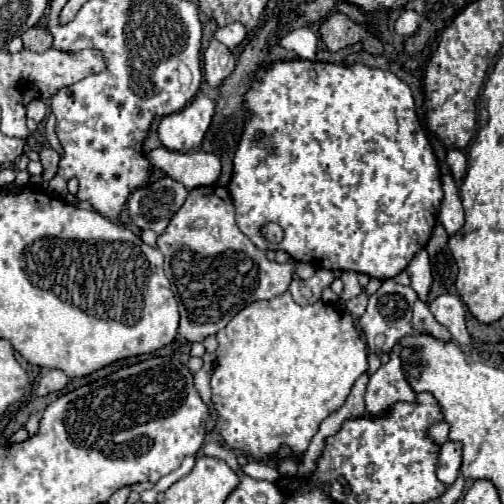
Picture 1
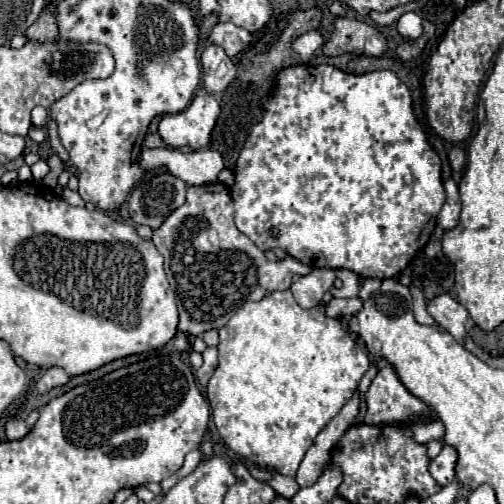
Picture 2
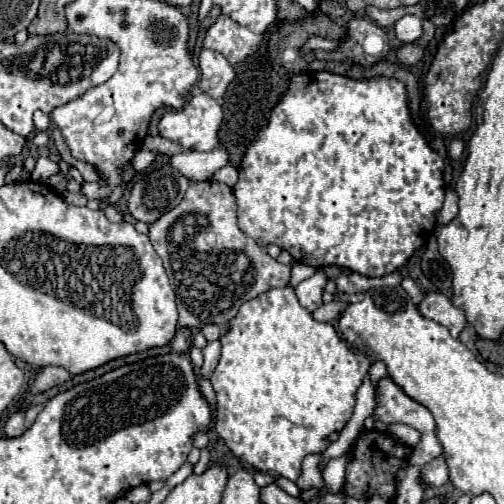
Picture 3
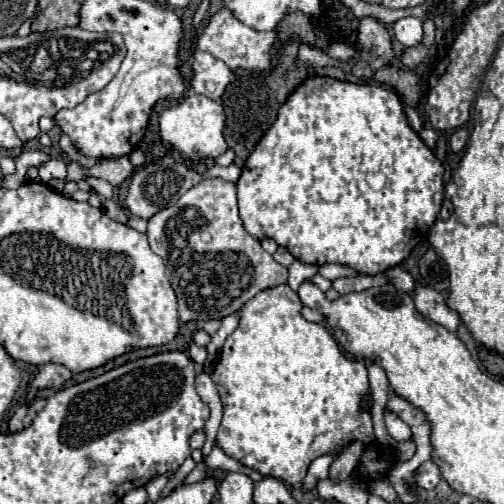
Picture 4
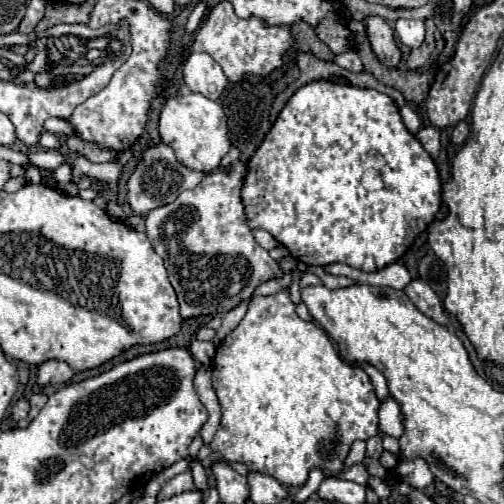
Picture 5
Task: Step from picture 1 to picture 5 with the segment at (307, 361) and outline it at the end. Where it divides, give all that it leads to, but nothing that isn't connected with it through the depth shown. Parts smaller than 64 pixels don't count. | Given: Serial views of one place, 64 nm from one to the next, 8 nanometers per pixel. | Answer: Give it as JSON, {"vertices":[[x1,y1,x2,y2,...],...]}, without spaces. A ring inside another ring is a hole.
{"vertices":[[282,288,282,290,278,290,276,294,270,294,270,296,254,296,250,300,248,312,242,318,242,322,224,338,224,342,216,350,216,358,214,358,214,366,212,366,212,384,214,384,214,390,216,390,220,406,222,406,222,422,220,422,220,428,218,428,212,444,210,446,202,446,198,450,198,454,196,454,198,460,208,458,210,452,220,452,226,460,242,462,250,470,266,474,266,476,272,476,272,478,276,478,284,486,304,486,304,482,308,480,308,472,314,466,320,466,326,472,326,476,334,476,334,478,342,478,342,480,352,480,352,482,358,482,358,484,366,484,368,470,362,464,356,464,356,466,352,466,348,470,342,470,342,466,344,466,344,456,348,454,348,450,350,450,350,446,352,446,354,440,368,440,368,438,376,436,376,430,378,430,378,406,380,404,376,400,374,388,370,384,368,374,360,366,350,366,350,364,346,364,338,356,338,350,336,350,334,342,330,340,330,336,318,324,304,322,302,318,298,318,296,304,290,300,290,290,288,288]]}

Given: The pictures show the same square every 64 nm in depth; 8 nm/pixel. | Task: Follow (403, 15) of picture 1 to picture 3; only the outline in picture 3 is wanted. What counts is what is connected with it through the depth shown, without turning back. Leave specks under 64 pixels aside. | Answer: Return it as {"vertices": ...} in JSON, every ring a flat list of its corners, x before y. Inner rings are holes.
{"vertices":[[402,16,396,22,396,36,402,42,416,42,422,36,422,20,418,16]]}

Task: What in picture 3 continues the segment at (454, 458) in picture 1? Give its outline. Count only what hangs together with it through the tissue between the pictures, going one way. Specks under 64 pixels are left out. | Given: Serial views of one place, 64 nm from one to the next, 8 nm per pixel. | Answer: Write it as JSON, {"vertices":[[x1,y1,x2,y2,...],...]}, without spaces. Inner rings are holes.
{"vertices":[[438,456,436,460,428,462,428,464,422,468,422,480,424,480,426,484,430,484,432,488,440,488,442,484,450,482,446,458,444,458,444,456]]}

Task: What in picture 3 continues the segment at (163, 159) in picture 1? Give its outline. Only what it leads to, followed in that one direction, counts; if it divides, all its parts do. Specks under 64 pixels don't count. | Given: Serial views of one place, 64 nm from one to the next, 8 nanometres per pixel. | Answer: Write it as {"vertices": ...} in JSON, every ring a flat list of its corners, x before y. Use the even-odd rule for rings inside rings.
{"vertices":[[216,148,210,152,186,150,172,156,170,164,190,182,204,182,204,180,210,180,216,170,228,164,228,152,224,152,224,148],[140,150,140,152,136,152,136,156,134,156,134,160,132,160,132,166,134,166,136,172,142,172,142,170,146,170,148,166,152,166,154,160,156,160,156,152]]}

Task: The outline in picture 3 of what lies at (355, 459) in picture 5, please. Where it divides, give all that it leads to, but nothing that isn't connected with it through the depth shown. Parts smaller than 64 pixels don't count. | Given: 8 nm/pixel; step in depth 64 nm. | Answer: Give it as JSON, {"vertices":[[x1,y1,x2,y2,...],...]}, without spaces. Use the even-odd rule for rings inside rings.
{"vertices":[[344,456,336,458,336,460,330,460,322,472,322,478,324,478,324,488,326,492,330,494,338,494,344,486]]}

